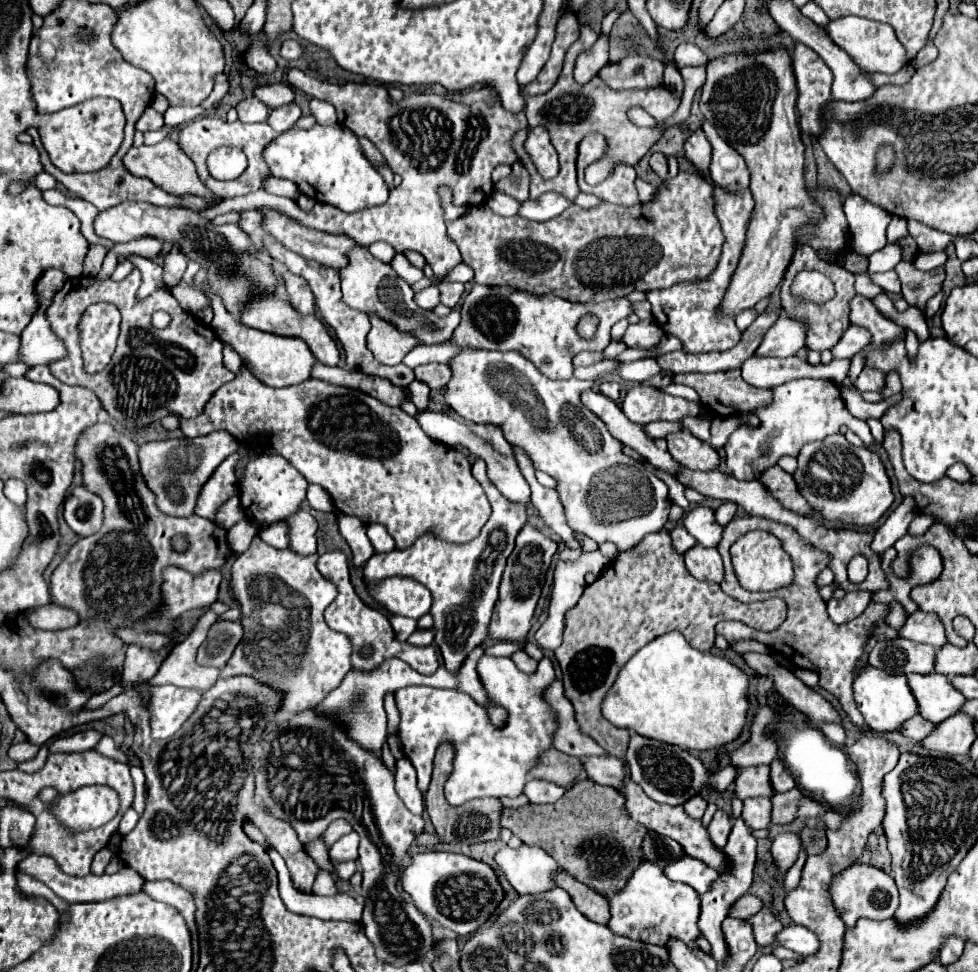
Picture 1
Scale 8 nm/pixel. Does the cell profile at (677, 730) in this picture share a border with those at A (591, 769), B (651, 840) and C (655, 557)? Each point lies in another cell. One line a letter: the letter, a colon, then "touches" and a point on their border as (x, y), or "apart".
A: apart
B: apart
C: touches (629, 659)

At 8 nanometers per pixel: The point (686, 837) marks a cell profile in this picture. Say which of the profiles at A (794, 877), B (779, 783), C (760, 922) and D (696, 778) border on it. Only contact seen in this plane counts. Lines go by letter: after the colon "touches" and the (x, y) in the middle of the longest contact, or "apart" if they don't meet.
A: apart
B: apart
C: apart
D: touches (648, 795)

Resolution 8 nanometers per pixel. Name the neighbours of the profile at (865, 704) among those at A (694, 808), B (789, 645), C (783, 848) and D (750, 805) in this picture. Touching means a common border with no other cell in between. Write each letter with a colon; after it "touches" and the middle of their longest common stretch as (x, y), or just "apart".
A: apart
B: touches (855, 702)
C: apart
D: apart

